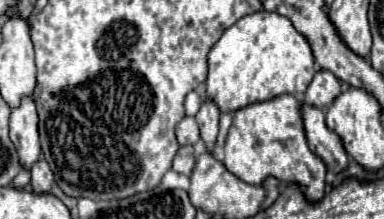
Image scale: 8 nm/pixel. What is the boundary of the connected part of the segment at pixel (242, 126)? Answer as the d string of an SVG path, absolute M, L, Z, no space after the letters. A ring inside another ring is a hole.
M280 94L272 100L266 102L254 102L250 106L244 106L242 110L236 110L232 114L232 126L228 130L226 136L226 144L224 144L224 166L238 176L240 180L248 182L248 184L262 184L266 176L276 176L278 180L284 182L298 182L306 194L306 198L310 202L318 202L324 196L324 188L326 188L326 164L322 162L322 158L318 158L306 142L306 134L304 134L304 124L302 124L302 114L300 114L300 100L292 94Z

